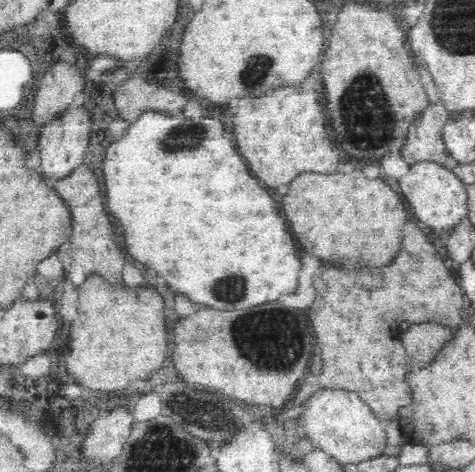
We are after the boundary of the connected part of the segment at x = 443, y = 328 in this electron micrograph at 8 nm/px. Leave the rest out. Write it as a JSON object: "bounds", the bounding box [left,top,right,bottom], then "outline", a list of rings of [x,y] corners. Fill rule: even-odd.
{"bounds":[400,322,454,370],"outline":[[[444,322],[410,324],[400,336],[411,367],[419,370],[429,365],[454,334],[454,328]]]}

